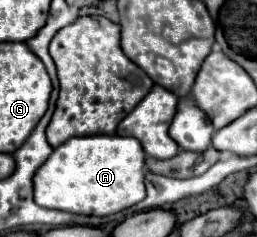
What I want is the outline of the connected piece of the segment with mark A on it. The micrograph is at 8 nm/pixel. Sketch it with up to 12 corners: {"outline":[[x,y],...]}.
{"outline":[[76,136],[34,176],[44,208],[108,216],[146,196],[136,138]]}

